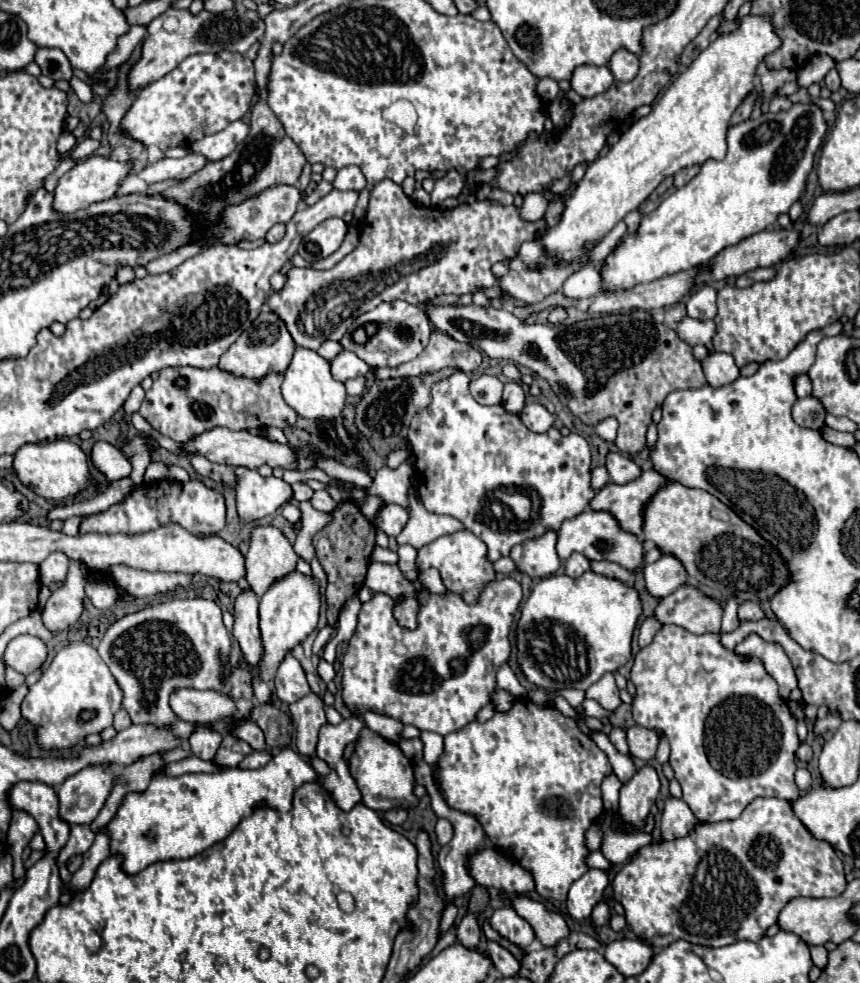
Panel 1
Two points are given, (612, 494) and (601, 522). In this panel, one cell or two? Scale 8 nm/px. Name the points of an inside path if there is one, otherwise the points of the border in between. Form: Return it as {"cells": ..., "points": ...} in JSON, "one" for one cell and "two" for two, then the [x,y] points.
{"cells":"two","points":[[588,508],[593,511],[608,512],[616,520],[617,527],[620,527],[621,531],[629,532],[629,535],[634,535],[639,541],[643,541]]}

